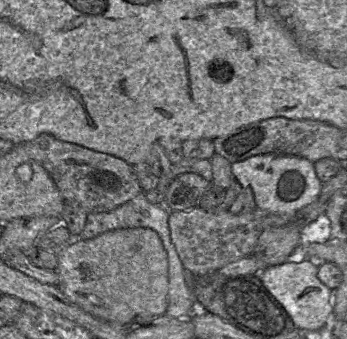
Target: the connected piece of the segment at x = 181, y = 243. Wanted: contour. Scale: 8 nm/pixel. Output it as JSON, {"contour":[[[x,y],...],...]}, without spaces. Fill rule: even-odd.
{"contour":[[[201,207],[173,211],[169,216],[171,240],[186,271],[197,277],[218,272],[222,267],[254,253],[263,232],[262,213],[257,209],[235,215],[226,210],[206,211]]]}

